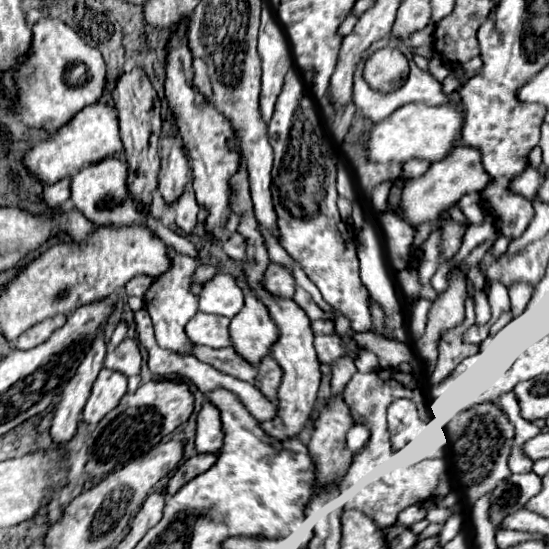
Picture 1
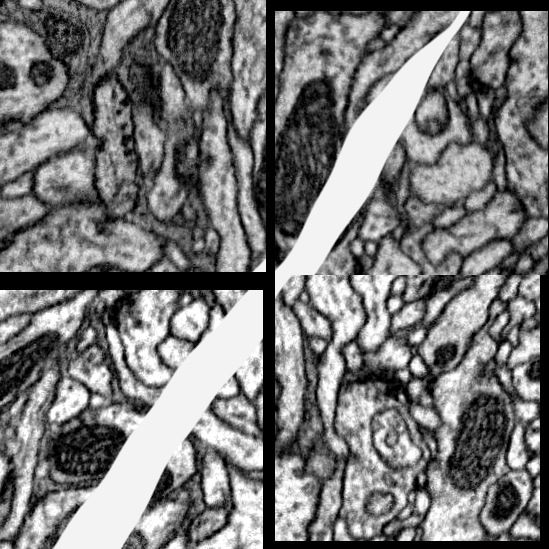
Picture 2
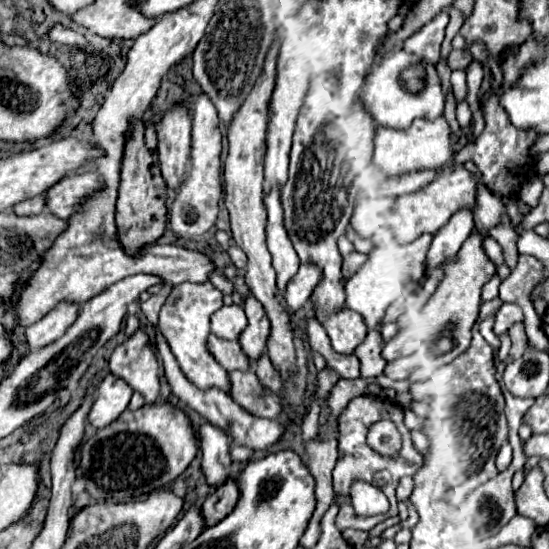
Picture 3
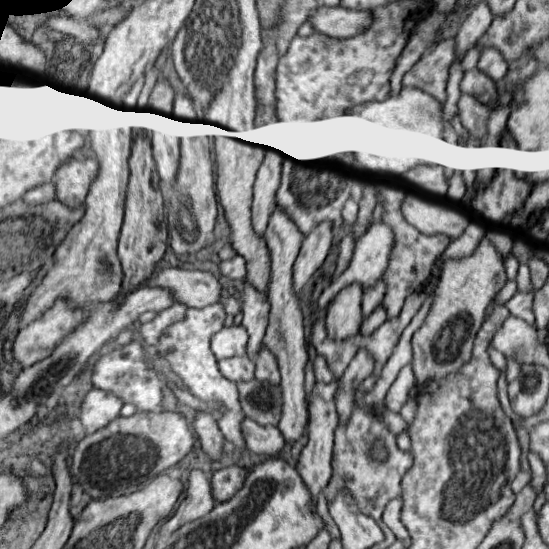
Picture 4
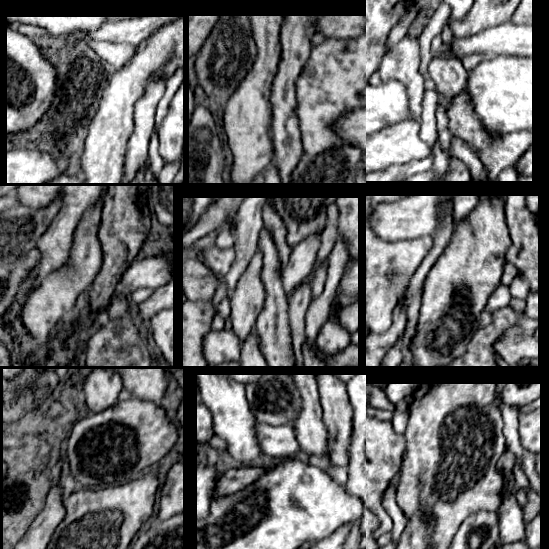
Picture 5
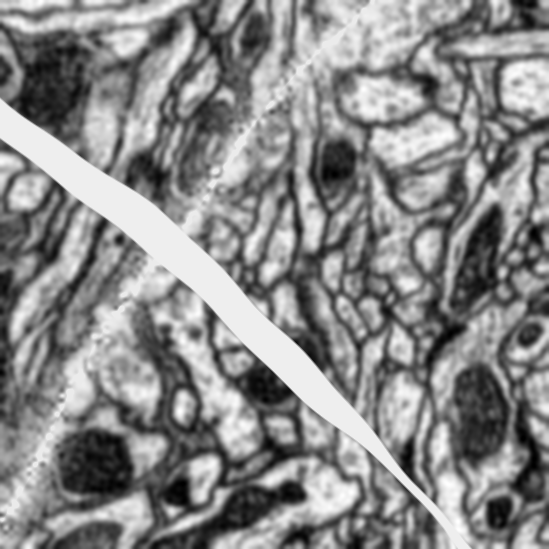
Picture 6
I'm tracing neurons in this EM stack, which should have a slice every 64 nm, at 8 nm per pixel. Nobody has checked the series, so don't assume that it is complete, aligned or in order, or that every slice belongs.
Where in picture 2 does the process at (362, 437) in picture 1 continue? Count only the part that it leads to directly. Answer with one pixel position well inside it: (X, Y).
(300, 158)

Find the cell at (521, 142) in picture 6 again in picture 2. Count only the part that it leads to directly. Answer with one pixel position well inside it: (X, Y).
(450, 338)

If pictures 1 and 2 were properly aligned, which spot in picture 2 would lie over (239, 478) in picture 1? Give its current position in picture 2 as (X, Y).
(245, 539)

